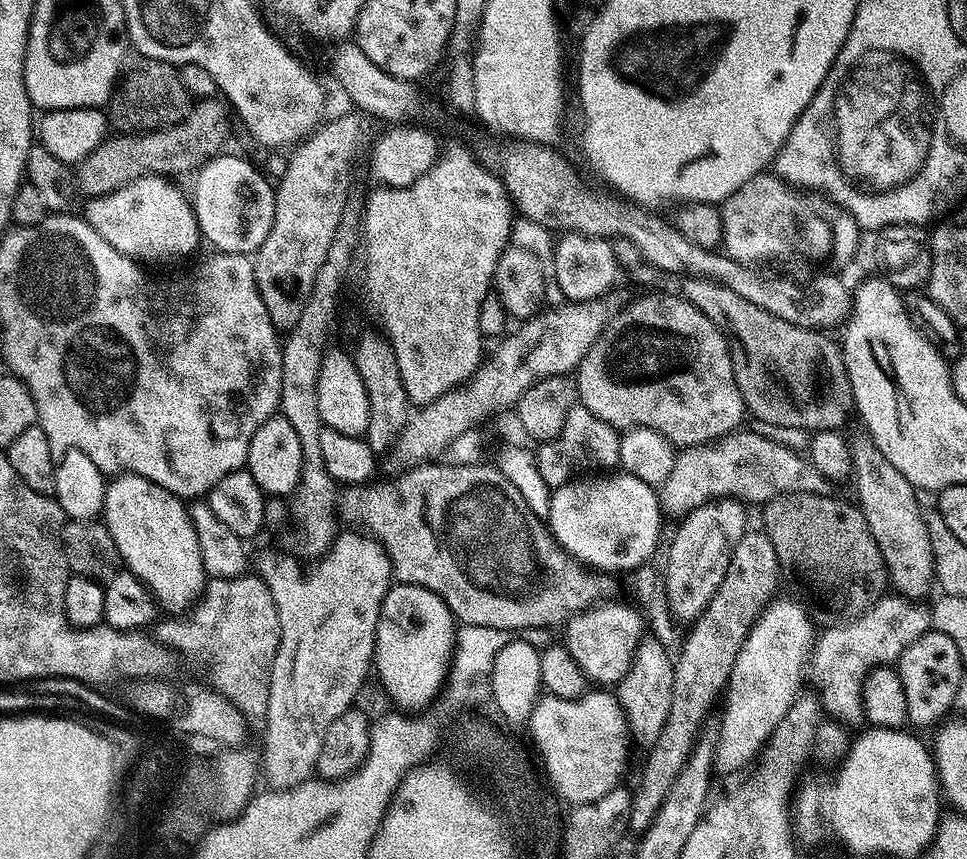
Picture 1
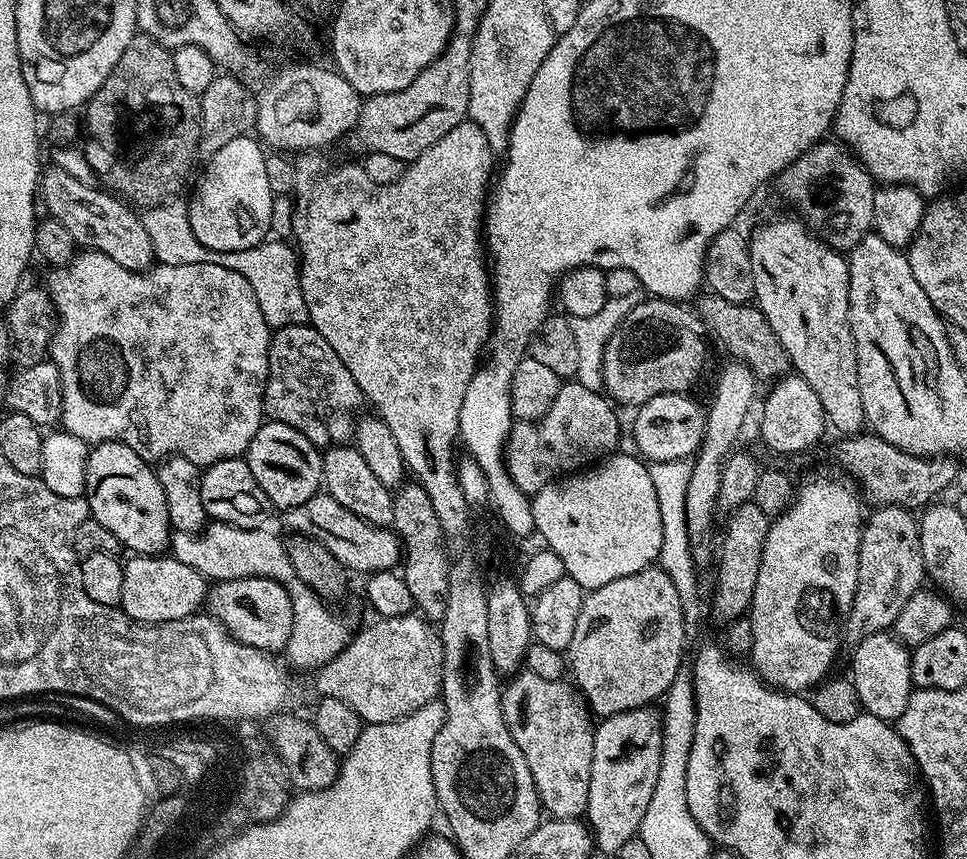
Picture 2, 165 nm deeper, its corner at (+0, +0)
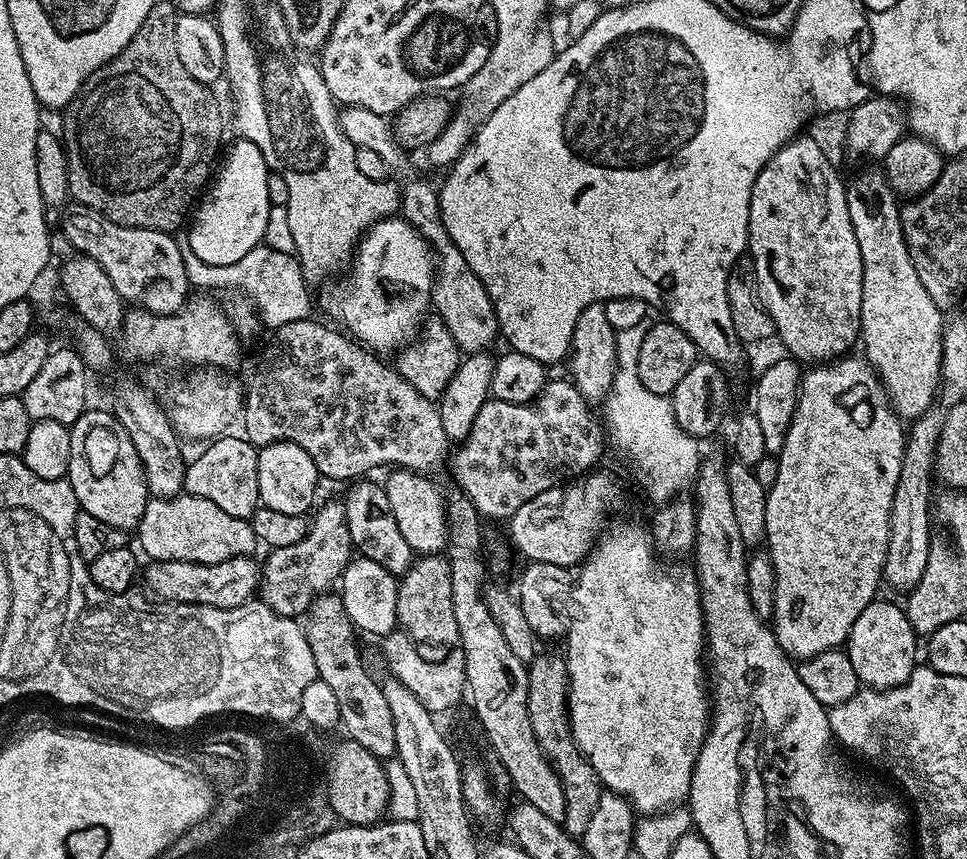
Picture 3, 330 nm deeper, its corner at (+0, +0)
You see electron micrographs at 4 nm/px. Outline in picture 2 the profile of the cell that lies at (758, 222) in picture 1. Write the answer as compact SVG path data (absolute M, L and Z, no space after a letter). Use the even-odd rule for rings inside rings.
M821 142L806 150L790 166L786 166L778 177L780 196L788 204L793 204L795 215L808 225L815 235L837 252L849 253L862 238L873 231L874 194L878 184L873 180L864 165L852 155L851 151L840 142Z

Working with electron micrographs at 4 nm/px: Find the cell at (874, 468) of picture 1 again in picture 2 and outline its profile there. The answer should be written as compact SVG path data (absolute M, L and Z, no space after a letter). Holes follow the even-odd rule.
M795 215L776 216L773 220L768 220L756 233L751 233L748 249L750 250L750 266L754 270L754 290L756 291L754 300L760 312L770 322L770 330L778 338L778 342L786 350L789 365L794 369L795 375L800 376L818 394L818 402L822 402L822 410L829 425L840 431L841 437L847 438L863 433L866 428L864 411L862 410L862 390L858 390L858 358L856 357L856 347L854 346L854 334L850 326L850 274L848 273L848 261L845 253L837 252L836 249L824 243L819 236L813 234L808 225Z

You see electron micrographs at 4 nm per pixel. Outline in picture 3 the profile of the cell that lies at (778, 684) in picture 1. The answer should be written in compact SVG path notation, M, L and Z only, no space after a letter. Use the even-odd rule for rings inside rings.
M845 354L831 362L809 367L800 378L800 393L796 399L794 418L790 422L790 430L786 430L786 442L778 454L778 478L774 478L774 486L767 489L766 498L766 551L772 557L776 589L774 590L774 610L770 613L770 627L776 635L778 646L793 661L808 660L812 656L822 654L831 648L840 648L845 643L862 610L877 599L876 587L881 587L888 535L890 534L890 510L894 502L894 486L898 486L898 474L904 461L904 441L906 428L901 417L893 411L884 393L884 386L879 376L872 369L863 355Z

